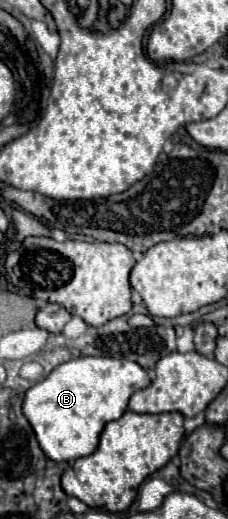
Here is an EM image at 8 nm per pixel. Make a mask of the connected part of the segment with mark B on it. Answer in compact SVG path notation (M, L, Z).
M79 357L61 363L43 381L35 383L25 393L23 413L33 425L35 437L49 459L75 461L97 449L103 427L125 413L129 397L135 391L149 385L149 373L133 361L113 357Z

